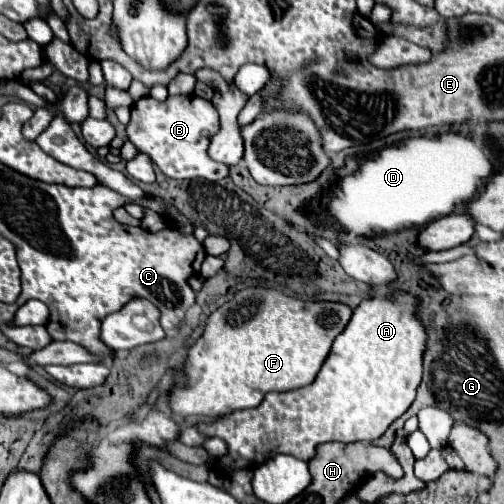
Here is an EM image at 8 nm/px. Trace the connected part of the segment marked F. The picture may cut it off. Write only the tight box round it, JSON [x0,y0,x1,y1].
[170,286,352,418]

